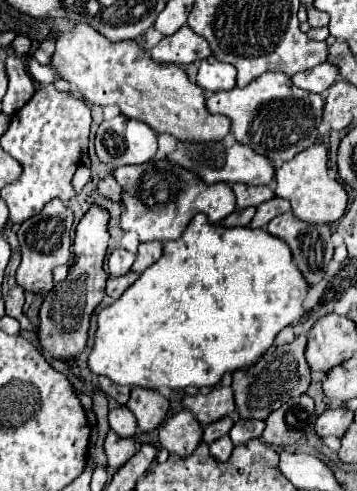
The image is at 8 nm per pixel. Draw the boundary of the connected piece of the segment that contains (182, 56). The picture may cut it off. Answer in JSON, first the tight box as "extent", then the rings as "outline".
{"extent":[151,25,211,65],"outline":[[[183,25],[181,31],[163,37],[153,49],[151,49],[151,59],[157,63],[175,63],[175,65],[185,65],[193,61],[203,61],[211,55],[211,49],[207,41],[191,31],[187,25]]]}

